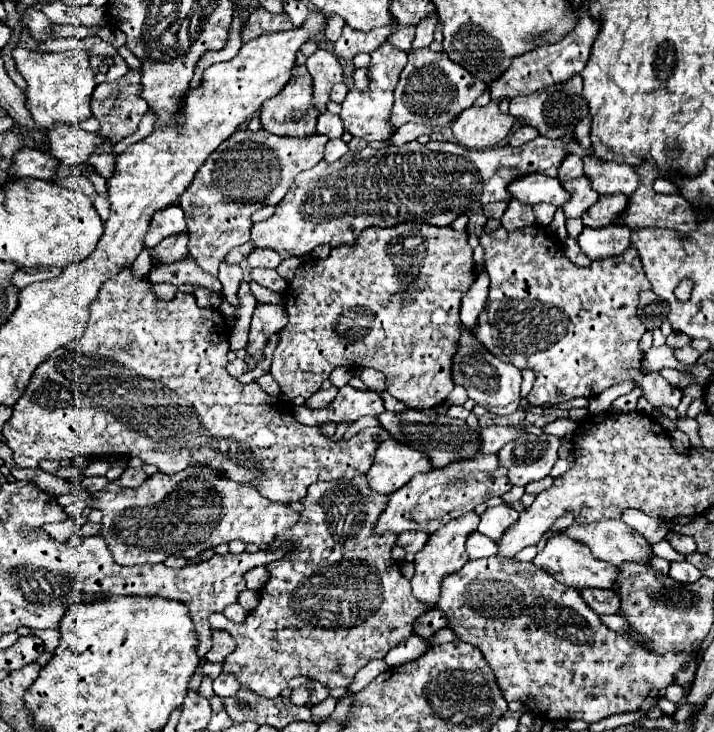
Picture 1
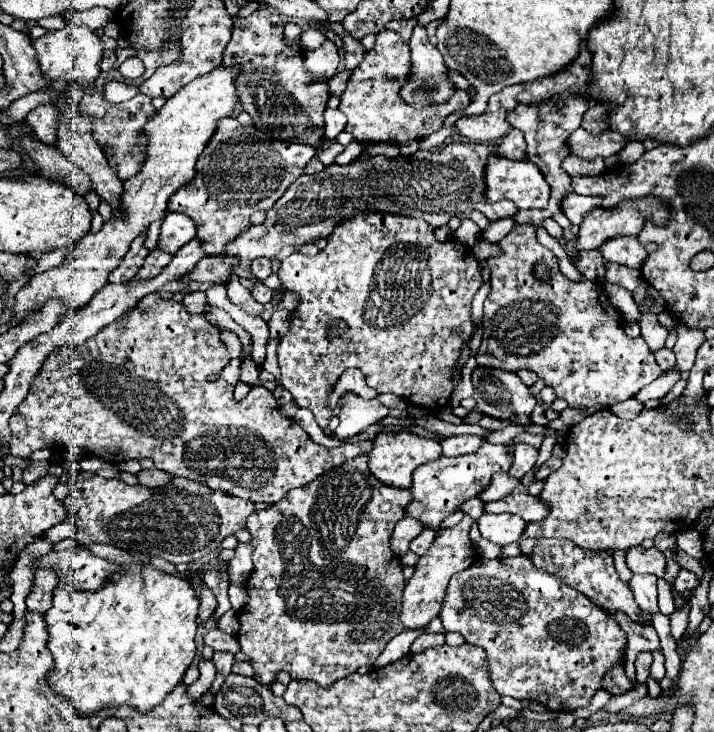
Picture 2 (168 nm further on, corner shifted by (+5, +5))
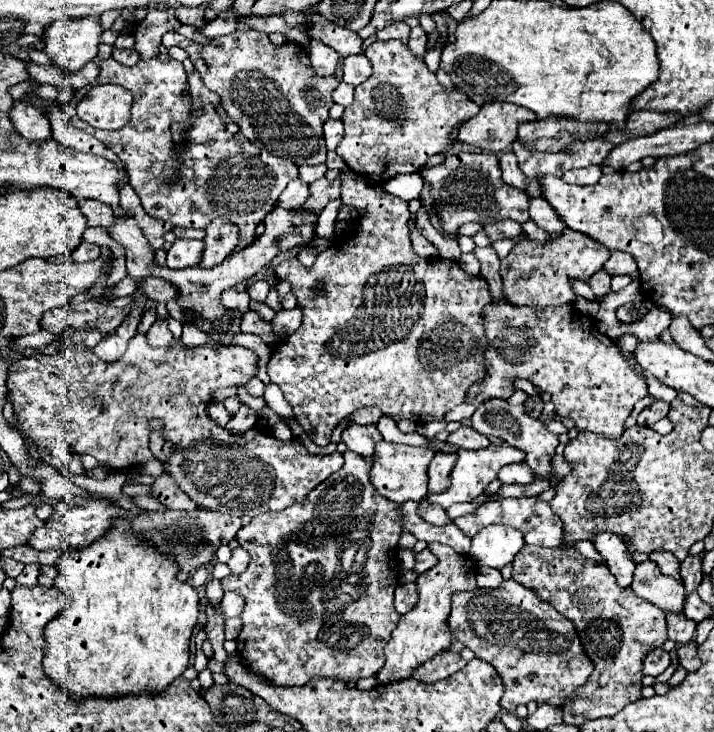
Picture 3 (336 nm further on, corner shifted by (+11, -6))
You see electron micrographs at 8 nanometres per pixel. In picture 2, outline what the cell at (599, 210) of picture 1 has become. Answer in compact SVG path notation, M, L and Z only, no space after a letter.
M567 193L561 201L561 211L565 213L565 217L573 223L573 225L579 225L579 221L583 221L583 213L591 211L593 207L599 205L599 199L597 197L583 197L583 195L577 195L577 193Z

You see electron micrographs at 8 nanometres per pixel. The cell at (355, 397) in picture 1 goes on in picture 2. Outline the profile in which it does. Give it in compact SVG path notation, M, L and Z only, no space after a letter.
M345 393L343 395L343 407L339 409L339 427L335 431L335 439L347 439L353 435L359 435L367 427L379 423L389 415L389 409L381 405L377 399L365 401L355 393Z

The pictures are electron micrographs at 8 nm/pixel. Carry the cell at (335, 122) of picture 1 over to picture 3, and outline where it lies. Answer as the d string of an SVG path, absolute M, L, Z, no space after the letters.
M329 118L329 120L325 122L323 130L325 130L327 150L335 150L337 144L341 142L341 138L343 138L343 122L341 122L341 120L331 120L331 118Z

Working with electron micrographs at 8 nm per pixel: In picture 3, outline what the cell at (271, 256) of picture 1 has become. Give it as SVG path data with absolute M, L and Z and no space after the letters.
M257 280L257 282L251 282L251 284L247 286L249 296L251 296L253 300L261 300L261 302L265 302L269 290L271 290L271 288L269 288L269 284L267 284L265 280Z

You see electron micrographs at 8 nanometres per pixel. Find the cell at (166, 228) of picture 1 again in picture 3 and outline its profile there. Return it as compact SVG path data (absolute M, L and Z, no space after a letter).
M177 238L167 252L167 266L169 268L187 268L197 266L203 252L203 240L187 240Z

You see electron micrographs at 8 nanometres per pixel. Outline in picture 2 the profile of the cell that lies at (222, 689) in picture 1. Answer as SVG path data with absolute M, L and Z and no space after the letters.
M215 651L213 653L213 663L217 667L217 671L221 671L225 677L231 673L231 667L235 663L235 655L227 653L227 651Z

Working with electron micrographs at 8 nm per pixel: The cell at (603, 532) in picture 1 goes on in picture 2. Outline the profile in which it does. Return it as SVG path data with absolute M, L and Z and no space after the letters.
M635 547L635 549L627 551L627 567L633 573L651 573L657 579L663 579L665 569L667 569L667 559L655 547L651 547L651 549Z

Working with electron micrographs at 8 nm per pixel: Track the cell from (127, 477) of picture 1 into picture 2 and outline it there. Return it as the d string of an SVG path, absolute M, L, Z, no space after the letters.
M155 467L153 469L143 469L137 477L139 477L139 483L145 485L145 487L163 487L173 479L173 475L163 473L163 471L155 469Z

